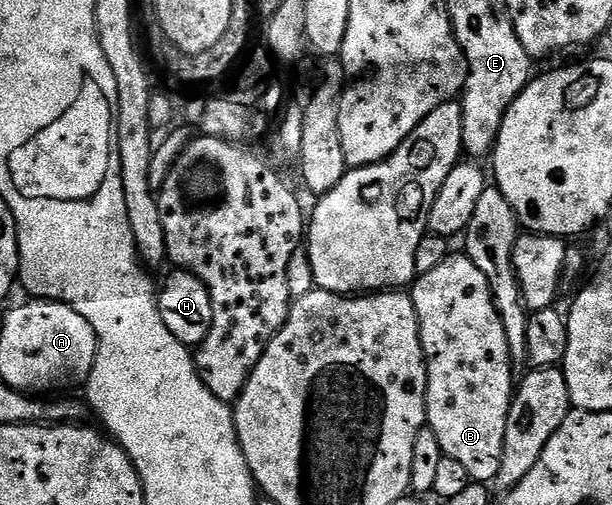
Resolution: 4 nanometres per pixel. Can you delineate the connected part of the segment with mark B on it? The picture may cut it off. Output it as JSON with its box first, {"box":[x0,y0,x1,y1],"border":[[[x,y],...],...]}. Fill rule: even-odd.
{"box":[409,253,517,484],"border":[[[448,253],[436,267],[429,269],[429,273],[416,278],[409,294],[417,309],[423,356],[427,358],[426,426],[437,433],[437,441],[446,458],[461,461],[472,481],[490,484],[501,469],[505,425],[517,379],[511,376],[513,360],[509,341],[505,341],[505,329],[493,305],[489,281],[485,281],[485,273],[481,273],[465,253]]]}

